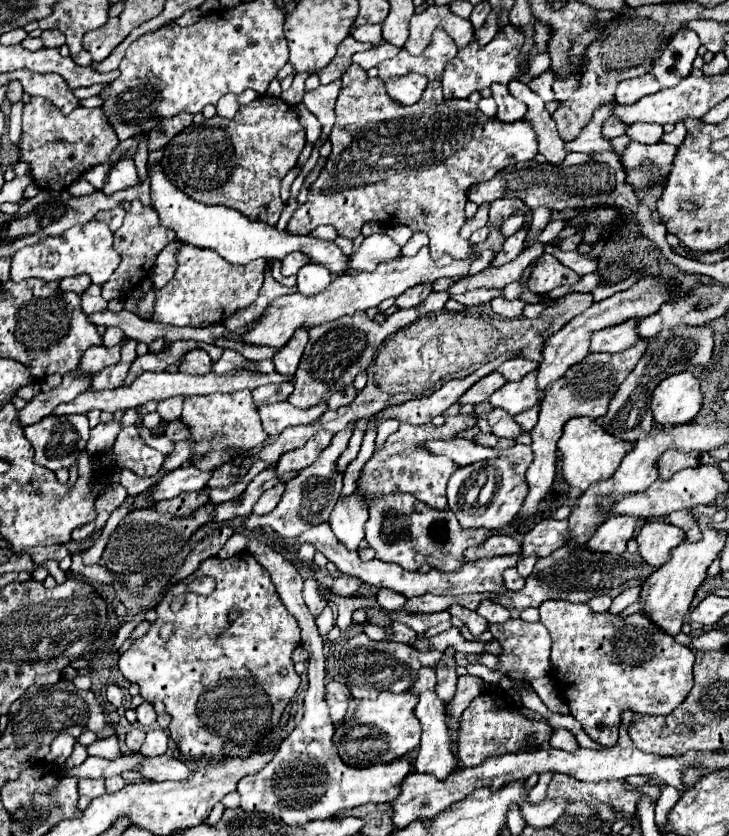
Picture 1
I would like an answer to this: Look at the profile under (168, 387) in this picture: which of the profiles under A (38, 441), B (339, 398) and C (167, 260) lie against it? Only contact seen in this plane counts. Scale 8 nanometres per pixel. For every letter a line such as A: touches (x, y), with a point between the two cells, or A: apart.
A: touches (69, 414)
B: apart
C: apart

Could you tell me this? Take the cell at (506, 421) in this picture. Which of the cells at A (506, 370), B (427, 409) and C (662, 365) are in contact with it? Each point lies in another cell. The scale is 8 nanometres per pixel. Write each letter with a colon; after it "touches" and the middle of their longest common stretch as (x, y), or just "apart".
A: apart
B: apart
C: apart

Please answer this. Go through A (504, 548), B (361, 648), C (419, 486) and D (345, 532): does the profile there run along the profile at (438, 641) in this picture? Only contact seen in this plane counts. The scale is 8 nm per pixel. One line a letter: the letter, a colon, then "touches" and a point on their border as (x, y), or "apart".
A: apart
B: touches (427, 648)
C: apart
D: apart

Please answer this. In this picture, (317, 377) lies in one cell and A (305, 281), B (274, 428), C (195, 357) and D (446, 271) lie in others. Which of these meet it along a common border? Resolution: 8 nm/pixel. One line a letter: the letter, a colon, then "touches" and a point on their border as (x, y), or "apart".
A: apart
B: touches (304, 407)
C: apart
D: touches (340, 317)

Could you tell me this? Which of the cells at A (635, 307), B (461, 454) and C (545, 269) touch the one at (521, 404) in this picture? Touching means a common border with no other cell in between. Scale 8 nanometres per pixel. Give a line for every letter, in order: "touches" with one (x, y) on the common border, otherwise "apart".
A: touches (535, 384)
B: apart
C: apart

